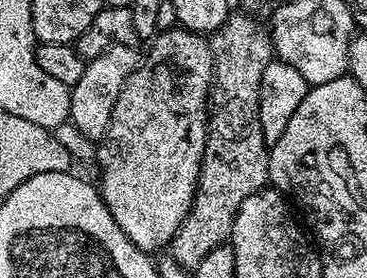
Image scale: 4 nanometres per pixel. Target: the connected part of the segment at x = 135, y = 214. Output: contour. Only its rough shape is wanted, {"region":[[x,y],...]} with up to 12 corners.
{"region":[[152,38],[100,138],[99,192],[144,253],[191,211],[213,49]]}

